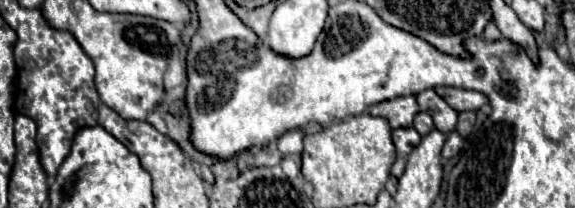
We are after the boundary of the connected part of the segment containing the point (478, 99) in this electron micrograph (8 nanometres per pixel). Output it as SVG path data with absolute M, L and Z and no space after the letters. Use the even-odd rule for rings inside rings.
M439 86L435 88L435 92L457 112L463 112L463 110L473 110L477 112L483 104L487 104L487 96L481 94L481 92L475 92L475 90L461 90L461 88L445 88L445 86Z

